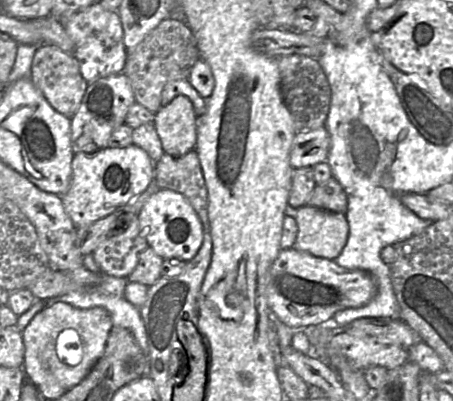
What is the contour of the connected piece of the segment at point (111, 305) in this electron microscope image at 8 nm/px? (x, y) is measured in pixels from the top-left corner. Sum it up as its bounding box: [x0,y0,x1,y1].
[43,254,149,354]

